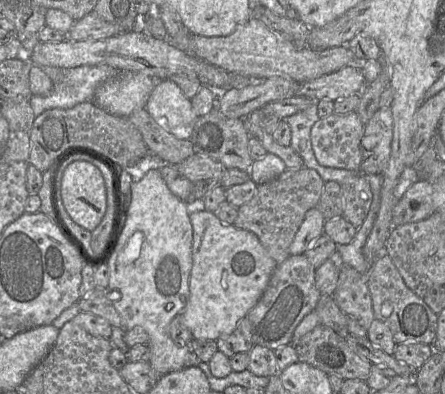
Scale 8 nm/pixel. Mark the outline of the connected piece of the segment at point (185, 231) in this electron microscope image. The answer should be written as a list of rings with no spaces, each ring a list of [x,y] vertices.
[[[152,167],[145,173],[142,179],[140,179],[137,182],[133,182],[132,184],[131,202],[127,210],[125,225],[122,234],[120,236],[118,245],[116,247],[116,250],[111,256],[108,264],[109,265],[108,289],[110,290],[110,292],[118,291],[120,294],[119,300],[113,302],[113,304],[123,320],[123,328],[121,329],[126,331],[136,326],[140,326],[146,331],[149,337],[147,343],[150,349],[149,363],[159,377],[162,377],[167,373],[178,371],[189,366],[198,366],[198,363],[200,361],[196,357],[190,346],[178,346],[176,343],[174,343],[174,341],[171,339],[169,335],[169,324],[172,321],[172,319],[184,308],[189,297],[189,279],[190,279],[190,273],[193,264],[193,260],[192,260],[193,228],[190,222],[189,213],[194,211],[201,211],[201,210],[204,210],[203,199],[195,200],[192,203],[185,203],[184,201],[180,200],[174,194],[172,194],[172,192],[168,189],[165,181],[163,180],[160,174],[159,167]]]

